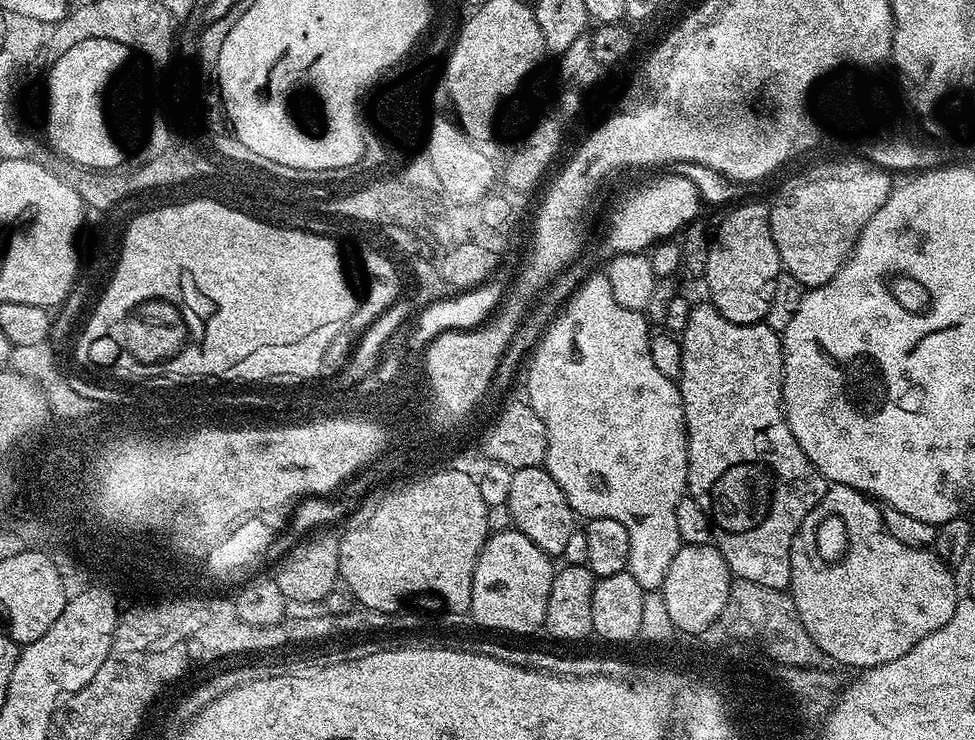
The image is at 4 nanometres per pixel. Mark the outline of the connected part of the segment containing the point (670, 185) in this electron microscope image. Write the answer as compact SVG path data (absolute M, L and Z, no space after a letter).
M677 172L654 178L628 191L612 210L604 240L606 255L645 251L677 235L701 215L700 206L702 199L696 186Z

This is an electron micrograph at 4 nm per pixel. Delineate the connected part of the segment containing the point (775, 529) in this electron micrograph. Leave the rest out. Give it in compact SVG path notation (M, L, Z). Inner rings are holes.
M710 302L692 304L692 309L688 315L688 321L684 327L682 335L679 337L680 349L682 350L682 374L678 381L680 389L680 397L682 398L682 406L684 407L684 425L688 431L688 487L686 489L687 495L694 498L694 502L698 502L698 506L702 506L702 510L706 510L706 514L712 523L712 540L716 545L716 549L722 554L722 558L726 558L728 568L732 572L733 577L738 580L745 580L746 582L758 582L758 586L770 586L770 590L785 591L792 583L792 563L790 562L790 554L792 553L792 543L796 537L796 532L802 526L802 522L806 518L806 514L810 514L814 510L814 506L818 502L822 502L822 498L829 488L829 481L824 479L824 475L816 469L816 466L810 462L810 458L806 458L806 454L802 454L802 446L798 446L798 442L794 438L794 434L788 425L788 419L784 417L784 341L781 333L770 330L770 326L766 323L759 324L735 324L726 318L720 316L720 312Z

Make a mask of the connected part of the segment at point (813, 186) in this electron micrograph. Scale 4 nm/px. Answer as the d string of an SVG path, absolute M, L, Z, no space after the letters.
M858 163L860 164L848 164L841 172L832 172L829 176L812 176L809 180L800 180L793 188L786 189L776 201L771 201L768 213L770 230L774 246L778 246L783 271L794 274L794 278L798 278L805 289L830 282L830 278L838 274L845 260L852 255L866 222L870 222L870 218L878 214L878 210L892 193L894 181L887 176L888 172L883 167Z

